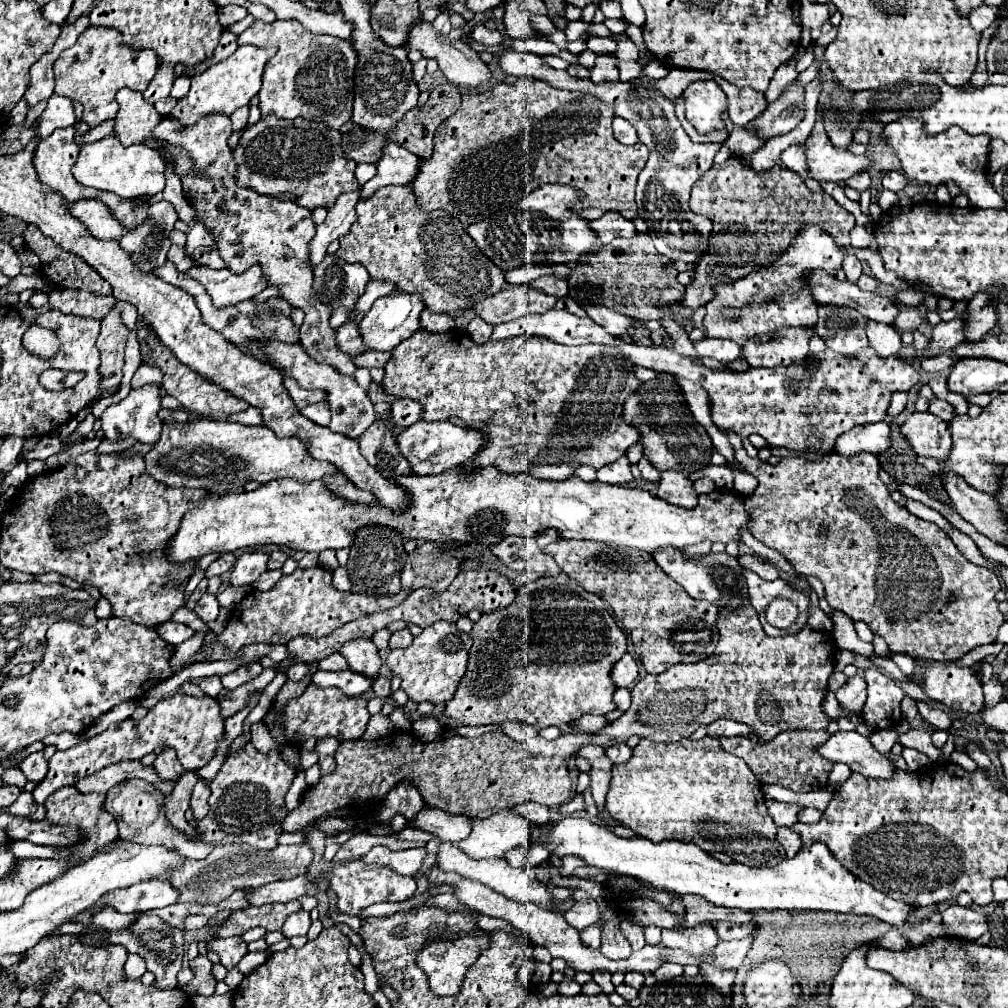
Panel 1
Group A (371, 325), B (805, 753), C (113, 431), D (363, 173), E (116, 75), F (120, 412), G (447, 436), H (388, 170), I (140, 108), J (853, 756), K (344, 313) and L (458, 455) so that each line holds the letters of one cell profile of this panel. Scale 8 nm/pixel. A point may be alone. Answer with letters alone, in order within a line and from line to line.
A
B
C F
D
E
G L
H
I
J
K

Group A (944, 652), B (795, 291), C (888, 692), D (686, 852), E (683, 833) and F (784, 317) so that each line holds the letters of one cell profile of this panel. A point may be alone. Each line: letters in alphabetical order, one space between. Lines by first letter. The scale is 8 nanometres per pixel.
A
B F
C
D
E

